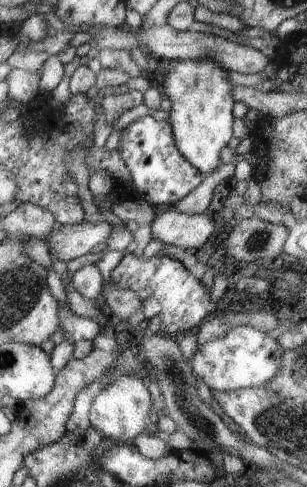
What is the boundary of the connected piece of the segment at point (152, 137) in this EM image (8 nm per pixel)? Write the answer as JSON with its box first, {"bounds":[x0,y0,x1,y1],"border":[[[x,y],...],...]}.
{"bounds":[118,116,203,208],"border":[[[145,116],[120,132],[118,150],[130,168],[137,191],[154,208],[175,205],[202,184],[203,174],[179,150],[170,122]]]}

